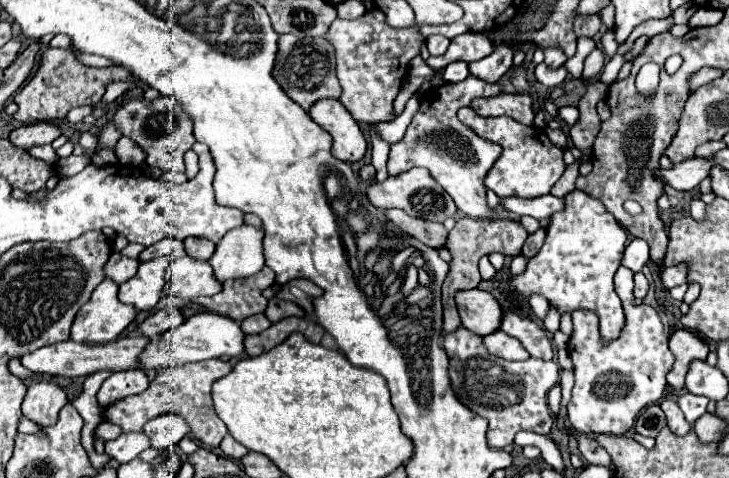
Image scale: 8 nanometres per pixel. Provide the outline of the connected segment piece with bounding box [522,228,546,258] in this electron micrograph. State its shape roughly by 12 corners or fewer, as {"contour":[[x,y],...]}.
{"contour":[[544,228],[528,236],[522,256],[536,256],[544,244]]}

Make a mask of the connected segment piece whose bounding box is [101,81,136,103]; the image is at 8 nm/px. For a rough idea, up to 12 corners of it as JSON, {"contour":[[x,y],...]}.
{"contour":[[128,81],[112,82],[101,102],[111,103],[134,87]]}

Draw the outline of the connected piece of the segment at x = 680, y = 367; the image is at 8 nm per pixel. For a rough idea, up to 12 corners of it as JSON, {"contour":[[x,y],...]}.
{"contour":[[676,330],[668,372],[672,388],[684,388],[690,362],[706,360],[710,348],[694,332]]}

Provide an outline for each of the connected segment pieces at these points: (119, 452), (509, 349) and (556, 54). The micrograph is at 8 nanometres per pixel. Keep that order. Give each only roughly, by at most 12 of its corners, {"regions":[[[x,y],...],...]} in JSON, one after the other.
{"regions":[[[142,432],[106,442],[106,454],[120,462],[136,458],[150,442]],[[504,332],[484,336],[490,354],[504,360],[530,358],[518,340]],[[546,48],[544,64],[558,68],[566,62],[560,48]]]}

